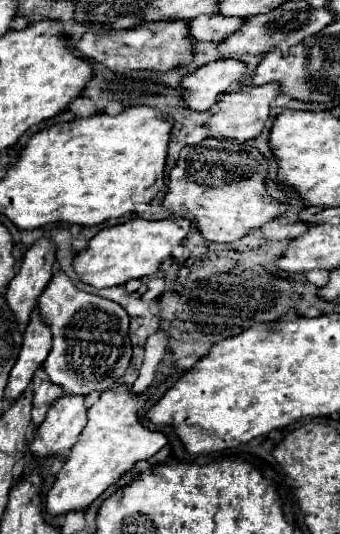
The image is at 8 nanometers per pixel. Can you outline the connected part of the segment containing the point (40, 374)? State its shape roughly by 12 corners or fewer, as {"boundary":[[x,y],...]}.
{"boundary":[[40,367],[32,379],[32,425],[44,421],[62,387],[52,385]]}

